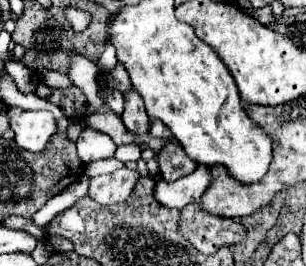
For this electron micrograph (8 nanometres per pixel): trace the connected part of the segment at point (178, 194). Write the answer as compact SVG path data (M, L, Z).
M197 166L197 170L189 176L183 176L175 182L167 182L159 178L153 188L153 198L163 204L165 208L183 208L187 204L199 202L201 194L205 192L209 184L209 168Z

